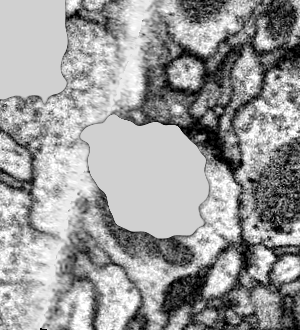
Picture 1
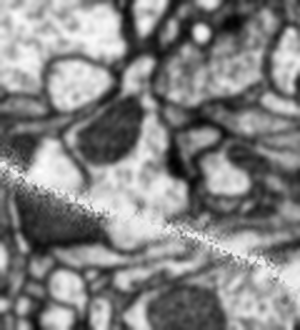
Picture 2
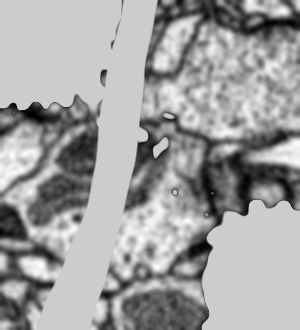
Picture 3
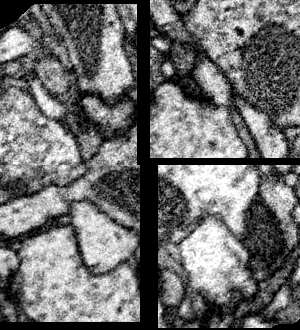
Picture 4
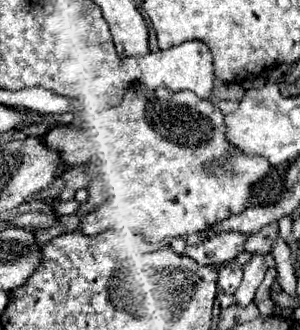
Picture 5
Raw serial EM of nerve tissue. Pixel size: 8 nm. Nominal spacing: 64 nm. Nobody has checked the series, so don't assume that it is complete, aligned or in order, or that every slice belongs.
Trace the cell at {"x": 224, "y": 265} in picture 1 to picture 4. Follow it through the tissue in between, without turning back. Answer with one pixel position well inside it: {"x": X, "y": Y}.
{"x": 274, "y": 147}

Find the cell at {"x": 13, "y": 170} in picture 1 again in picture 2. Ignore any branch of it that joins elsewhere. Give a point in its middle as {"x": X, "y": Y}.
{"x": 126, "y": 148}

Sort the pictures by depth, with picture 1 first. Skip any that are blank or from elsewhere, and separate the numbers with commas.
1, 3, 5, 4, 2

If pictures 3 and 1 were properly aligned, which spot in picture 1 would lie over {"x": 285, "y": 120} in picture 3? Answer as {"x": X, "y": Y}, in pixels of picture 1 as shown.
{"x": 98, "y": 59}

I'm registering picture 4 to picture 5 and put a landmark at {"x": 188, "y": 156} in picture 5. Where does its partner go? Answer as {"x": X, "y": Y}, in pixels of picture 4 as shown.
{"x": 193, "y": 189}

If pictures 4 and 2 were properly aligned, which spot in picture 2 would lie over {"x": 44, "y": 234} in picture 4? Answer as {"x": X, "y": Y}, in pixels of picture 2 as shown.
{"x": 114, "y": 37}

